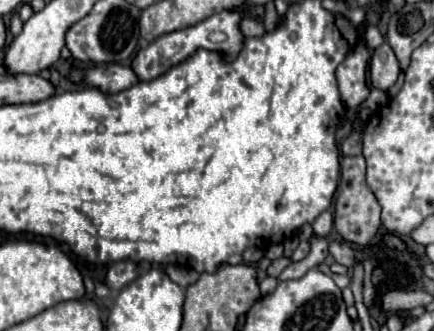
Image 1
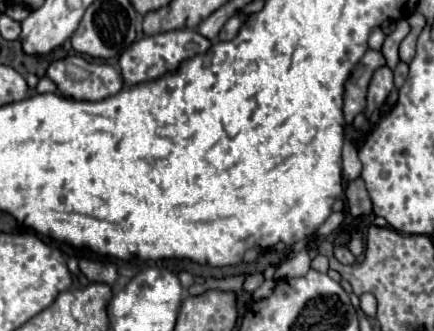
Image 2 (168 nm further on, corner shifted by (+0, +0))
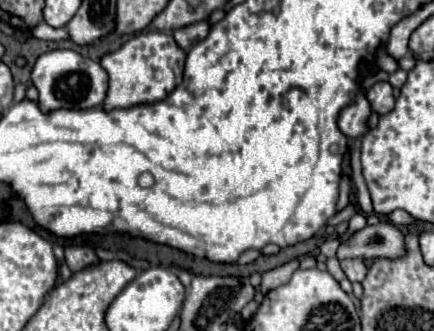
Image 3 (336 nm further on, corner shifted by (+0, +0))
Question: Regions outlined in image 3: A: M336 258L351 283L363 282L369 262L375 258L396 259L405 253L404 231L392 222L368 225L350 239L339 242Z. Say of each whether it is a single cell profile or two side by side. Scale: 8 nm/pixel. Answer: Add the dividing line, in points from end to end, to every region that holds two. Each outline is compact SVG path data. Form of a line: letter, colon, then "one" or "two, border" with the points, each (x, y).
A: two, border (340, 260), (347, 257), (361, 257), (367, 261)

